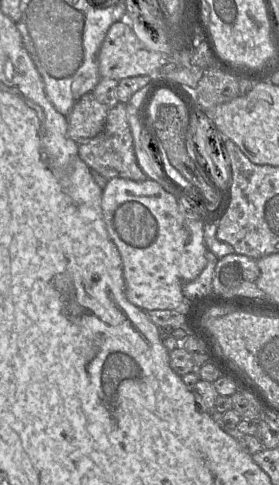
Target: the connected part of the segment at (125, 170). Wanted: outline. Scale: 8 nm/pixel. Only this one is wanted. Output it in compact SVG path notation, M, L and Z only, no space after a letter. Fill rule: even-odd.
M118 103L109 109L102 131L91 140L80 143L78 154L91 171L98 172L107 180L122 178L132 181L144 181L147 177L140 169L135 156L133 137L127 120L127 104L129 103Z

